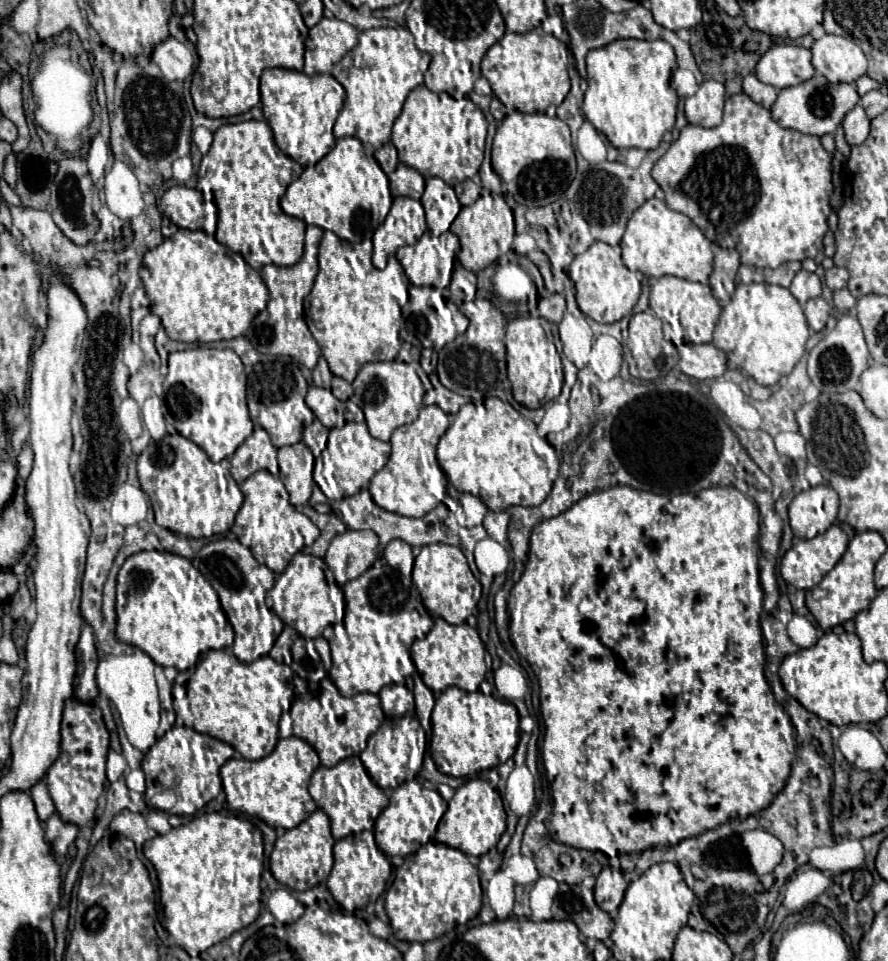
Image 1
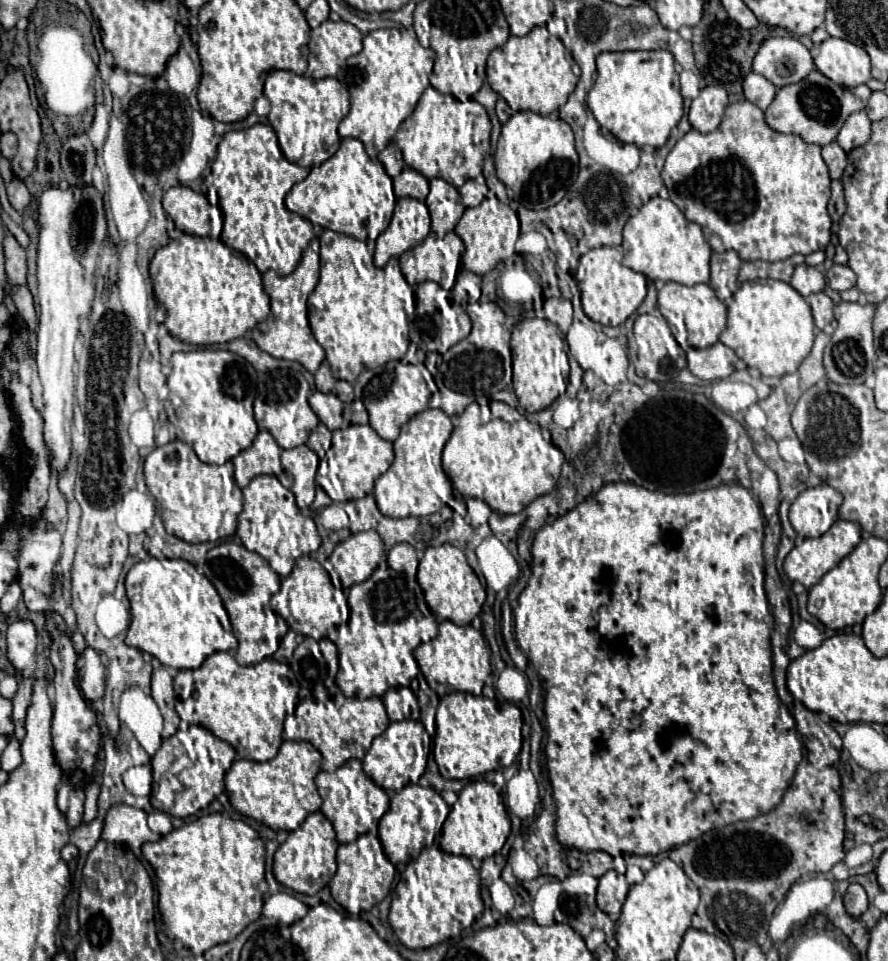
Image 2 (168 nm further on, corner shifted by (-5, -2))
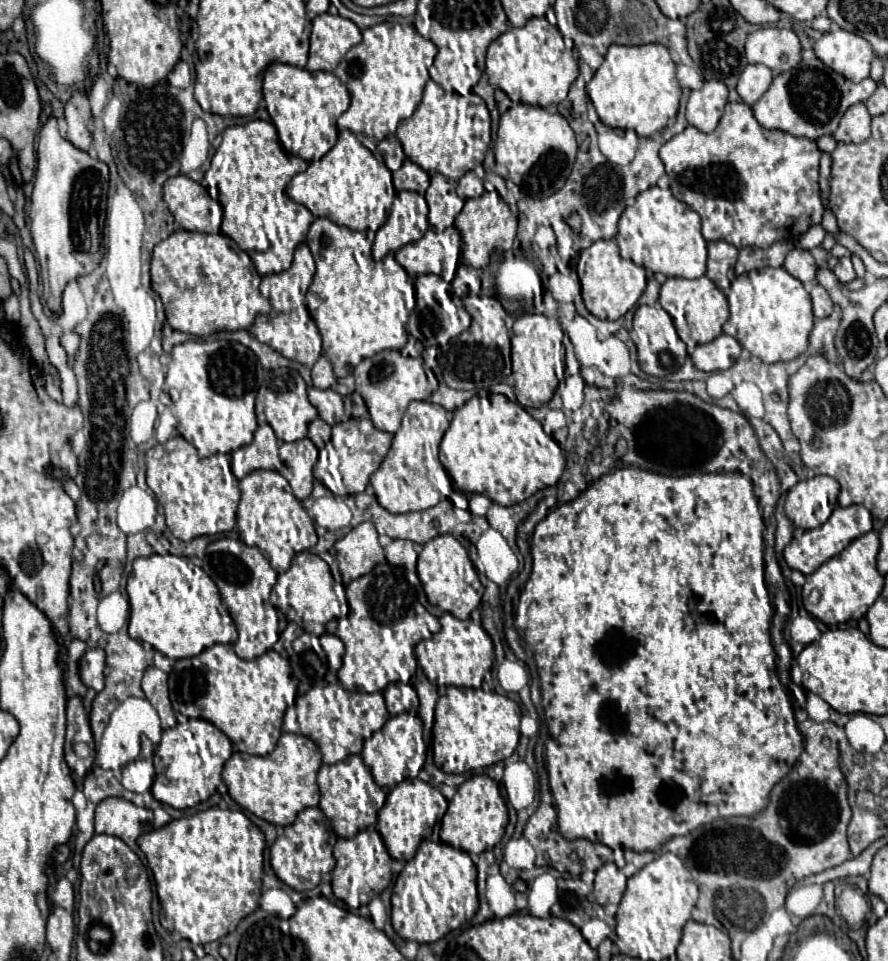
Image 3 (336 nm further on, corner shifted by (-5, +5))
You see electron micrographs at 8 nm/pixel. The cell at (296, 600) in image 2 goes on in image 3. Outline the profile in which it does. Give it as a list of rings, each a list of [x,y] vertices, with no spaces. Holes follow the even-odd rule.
[[[308,551],[298,553],[292,559],[290,569],[278,575],[278,583],[272,589],[270,602],[286,615],[288,621],[300,625],[304,631],[318,637],[326,631],[326,623],[330,619],[346,617],[349,613],[345,585],[339,568],[336,566],[336,573],[332,573],[326,561]]]

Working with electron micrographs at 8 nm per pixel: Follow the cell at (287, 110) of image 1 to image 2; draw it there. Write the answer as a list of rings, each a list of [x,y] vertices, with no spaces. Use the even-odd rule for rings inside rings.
[[[272,70],[264,84],[264,96],[272,106],[268,120],[278,136],[284,156],[290,162],[312,168],[326,162],[338,150],[338,124],[350,110],[350,96],[336,78],[314,80],[288,70]]]

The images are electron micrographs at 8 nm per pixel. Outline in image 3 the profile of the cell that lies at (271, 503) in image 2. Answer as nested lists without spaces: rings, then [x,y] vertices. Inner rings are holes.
[[[254,471],[240,481],[242,499],[238,505],[238,531],[246,545],[254,545],[266,553],[274,571],[282,573],[290,567],[292,557],[314,547],[318,541],[314,521],[302,503],[292,495],[288,481],[278,471]]]

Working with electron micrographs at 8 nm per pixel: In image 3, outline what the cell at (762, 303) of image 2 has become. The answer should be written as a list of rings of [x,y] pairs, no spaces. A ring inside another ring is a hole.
[[[766,267],[738,275],[732,281],[728,303],[730,317],[724,323],[724,333],[732,335],[752,357],[764,363],[778,363],[792,361],[806,351],[814,325],[812,303],[804,285],[786,269]]]

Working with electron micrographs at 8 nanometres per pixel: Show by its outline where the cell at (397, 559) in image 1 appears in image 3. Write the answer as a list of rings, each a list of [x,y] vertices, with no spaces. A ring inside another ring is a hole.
[[[394,539],[386,549],[386,559],[390,565],[406,567],[406,570],[414,571],[416,569],[418,552],[414,549],[414,543]]]

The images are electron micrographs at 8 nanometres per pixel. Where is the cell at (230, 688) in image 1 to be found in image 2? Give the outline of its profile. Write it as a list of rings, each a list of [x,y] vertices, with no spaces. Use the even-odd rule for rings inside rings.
[[[214,652],[198,670],[178,672],[174,678],[174,710],[176,700],[178,726],[180,720],[204,726],[232,744],[240,758],[266,762],[278,754],[282,724],[295,711],[299,689],[294,672],[286,664],[266,658],[254,666],[240,666],[231,652]]]

